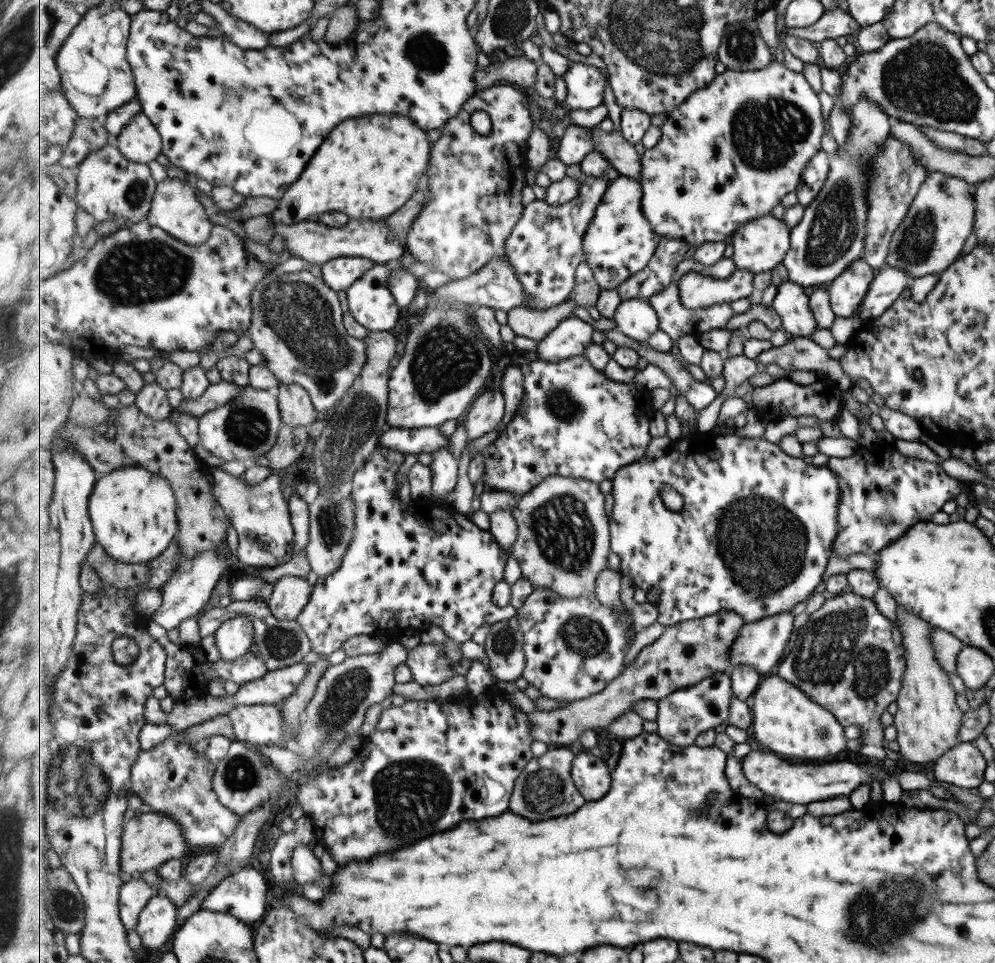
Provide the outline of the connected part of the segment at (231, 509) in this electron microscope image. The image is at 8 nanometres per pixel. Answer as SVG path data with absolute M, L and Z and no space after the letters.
M208 467L207 472L214 495L238 534L237 558L245 565L259 568L288 563L293 558L296 536L281 477L272 474L267 480L249 486L242 476L233 476L217 467Z

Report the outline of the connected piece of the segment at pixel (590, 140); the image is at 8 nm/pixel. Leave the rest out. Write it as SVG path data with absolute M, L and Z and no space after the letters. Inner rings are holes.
M570 124L560 132L558 160L566 166L580 164L596 148L594 134L588 127Z

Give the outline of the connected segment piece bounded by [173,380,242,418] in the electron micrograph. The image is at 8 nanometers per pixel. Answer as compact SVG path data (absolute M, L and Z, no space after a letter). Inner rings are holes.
M223 380L219 384L212 384L197 400L184 400L181 406L173 408L173 411L201 418L209 411L233 402L240 396L240 392L242 392L242 386Z

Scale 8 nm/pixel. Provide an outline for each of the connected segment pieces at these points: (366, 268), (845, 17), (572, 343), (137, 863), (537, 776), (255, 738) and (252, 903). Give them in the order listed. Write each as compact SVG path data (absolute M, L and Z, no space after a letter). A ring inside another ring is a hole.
M349 256L336 258L321 266L322 279L337 293L348 292L353 284L369 272L376 262L369 257Z
M841 7L825 10L817 22L805 28L785 28L785 34L792 34L799 39L805 39L815 44L819 44L826 38L837 38L838 36L854 36L858 30L858 24L853 17Z
M569 318L559 324L546 338L538 342L539 360L561 362L578 355L585 355L593 343L593 326L579 318Z
M150 810L148 813L137 813L125 822L123 832L122 872L125 877L140 872L159 870L165 862L181 858L189 850L188 841L183 836L183 826L177 824L169 815Z
M558 746L541 758L533 758L517 780L510 808L513 814L521 814L529 820L549 820L555 816L565 816L577 812L588 801L581 795L573 781L572 767L576 756L565 746Z
M282 702L234 706L228 715L233 723L236 740L249 746L279 742L285 730L280 707Z
M247 866L235 871L233 875L225 878L219 883L213 892L210 892L201 904L201 909L211 912L225 912L232 914L249 925L256 926L265 918L269 910L267 903L267 892L269 892L270 877L260 867Z

